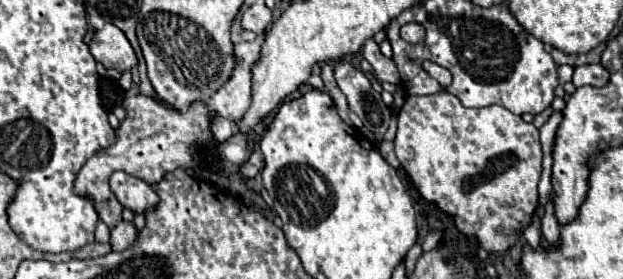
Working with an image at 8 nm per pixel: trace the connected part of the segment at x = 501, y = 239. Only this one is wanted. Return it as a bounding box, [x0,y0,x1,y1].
[395,92,541,258]

